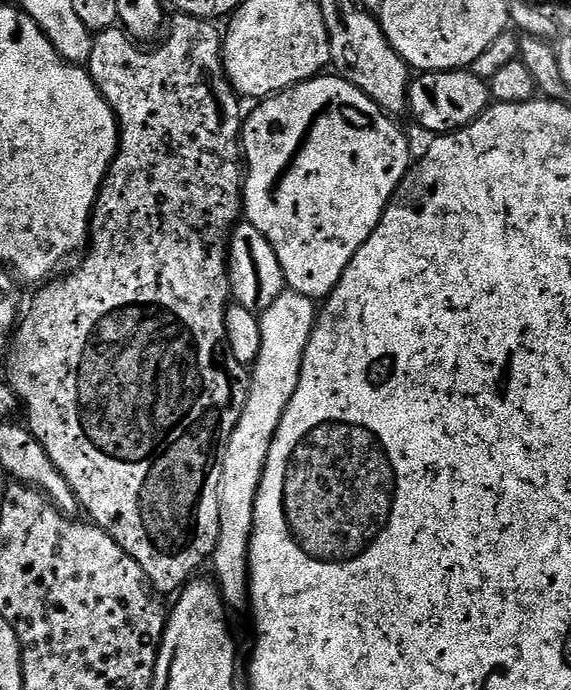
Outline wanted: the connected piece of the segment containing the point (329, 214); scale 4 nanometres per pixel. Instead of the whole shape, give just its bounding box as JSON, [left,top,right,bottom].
[242,74,414,302]

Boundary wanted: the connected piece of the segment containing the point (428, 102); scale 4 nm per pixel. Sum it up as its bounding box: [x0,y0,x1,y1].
[407,70,490,134]

